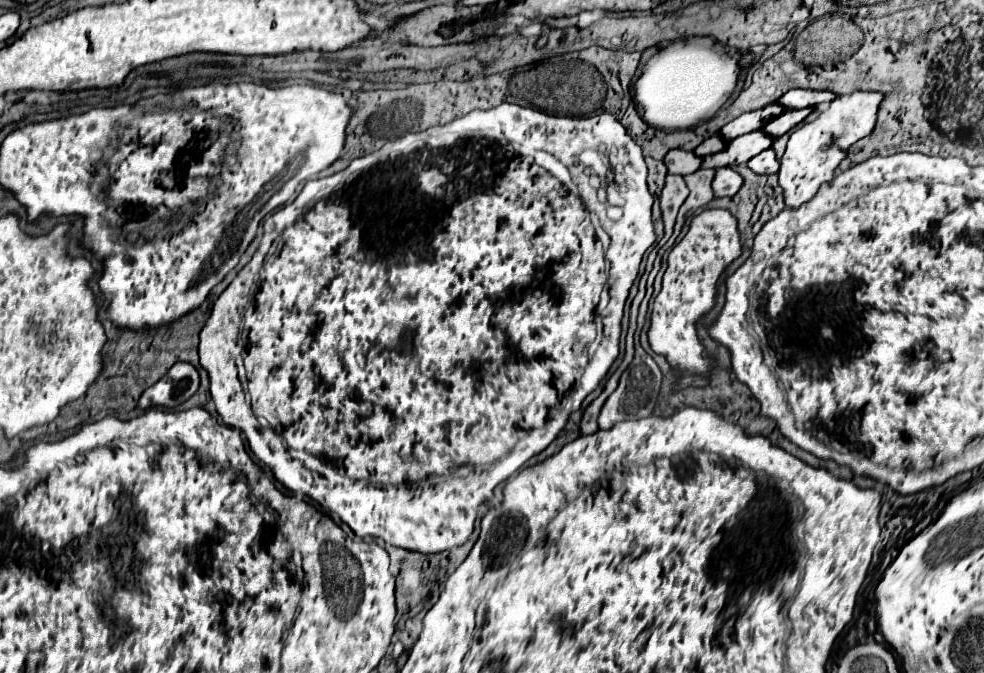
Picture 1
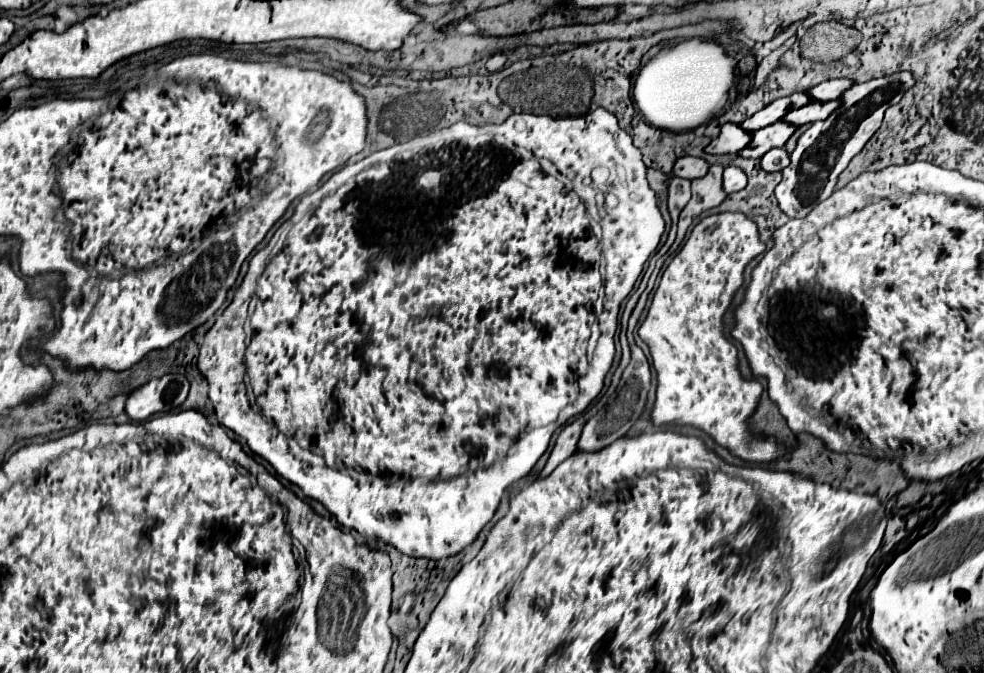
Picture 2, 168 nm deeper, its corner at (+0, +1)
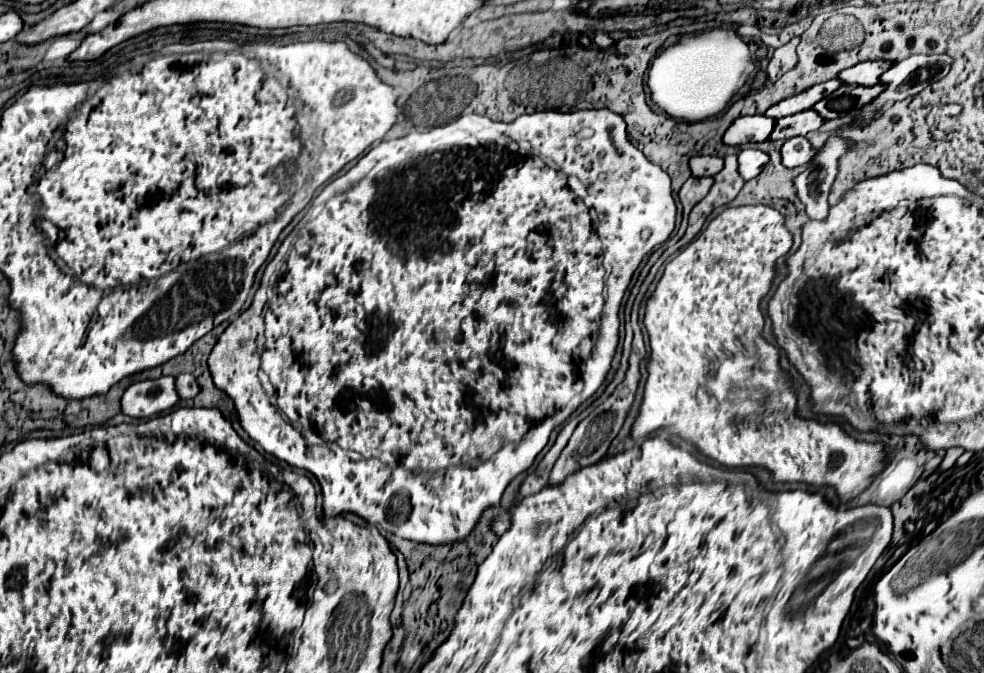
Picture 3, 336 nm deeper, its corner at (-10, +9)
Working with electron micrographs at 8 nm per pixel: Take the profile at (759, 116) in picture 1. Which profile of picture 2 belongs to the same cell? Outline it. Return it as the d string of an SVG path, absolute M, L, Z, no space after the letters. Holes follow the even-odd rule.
M795 93L795 95L789 95L789 97L777 99L775 103L769 103L767 107L763 107L763 109L761 109L759 113L755 113L753 117L745 119L739 127L741 127L743 131L747 131L747 133L753 133L753 131L757 131L757 129L763 129L763 127L767 127L767 125L783 119L783 115L785 115L787 111L799 109L799 107L803 107L803 105L807 105L807 103L809 103L809 99L807 99L807 95L803 95L803 93Z

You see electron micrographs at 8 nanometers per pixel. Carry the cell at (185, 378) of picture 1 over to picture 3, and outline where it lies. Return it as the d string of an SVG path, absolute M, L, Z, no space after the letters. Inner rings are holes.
M173 377L137 381L123 393L121 413L135 419L145 419L171 409L173 405L177 405L177 401L179 399Z

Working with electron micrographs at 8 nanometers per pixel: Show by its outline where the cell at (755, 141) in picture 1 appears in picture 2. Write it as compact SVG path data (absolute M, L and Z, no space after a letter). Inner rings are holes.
M785 121L763 127L763 129L759 129L759 131L755 131L751 135L751 143L743 151L739 151L739 155L757 159L757 157L765 155L767 151L771 151L775 147L783 147L785 141L793 135L793 131L795 131L795 127L785 123Z

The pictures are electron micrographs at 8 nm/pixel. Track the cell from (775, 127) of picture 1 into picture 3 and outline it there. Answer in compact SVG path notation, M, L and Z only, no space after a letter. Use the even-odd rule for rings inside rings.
M881 83L873 85L873 87L841 85L835 93L827 95L819 103L815 103L813 109L823 119L837 119L837 117L843 117L851 111L865 107L865 103L871 103L873 99L877 99L877 95L881 95L881 91L885 91L885 85L881 85Z

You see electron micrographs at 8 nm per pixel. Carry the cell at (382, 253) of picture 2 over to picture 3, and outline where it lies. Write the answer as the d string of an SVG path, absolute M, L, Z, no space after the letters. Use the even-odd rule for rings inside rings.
M609 109L575 113L541 111L521 115L511 123L491 121L489 117L475 113L463 115L449 125L435 127L425 133L413 131L393 141L381 141L345 175L333 179L315 199L311 213L307 213L301 225L292 230L267 265L261 285L253 297L253 305L219 337L209 355L209 369L215 385L233 399L235 409L239 411L241 427L253 441L277 459L317 477L323 493L325 517L353 513L363 517L369 525L409 541L433 545L453 543L465 539L473 531L481 513L501 501L501 495L511 479L533 465L535 457L547 445L549 433L601 387L607 371L611 369L611 359L619 343L619 305L633 271L647 253L669 239L673 229L675 201L671 195L671 179L659 165L647 161L645 155L627 141L625 121L621 115L611 113ZM569 175L577 177L585 185L589 197L593 199L591 207L577 201L577 195L567 187ZM277 273L279 279L275 283L275 297L263 319L261 316L268 303L267 290L270 290ZM261 331L265 331L263 353L261 347L257 347L257 343L261 343ZM259 365L275 385L277 407L271 405L261 387L257 377Z

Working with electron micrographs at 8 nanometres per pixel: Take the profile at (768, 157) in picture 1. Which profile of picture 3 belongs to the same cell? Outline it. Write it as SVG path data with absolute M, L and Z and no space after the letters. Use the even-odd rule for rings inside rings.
M791 137L781 147L783 165L789 167L789 169L807 165L813 159L813 155L815 155L815 151L813 151L813 147L811 147L807 137Z

